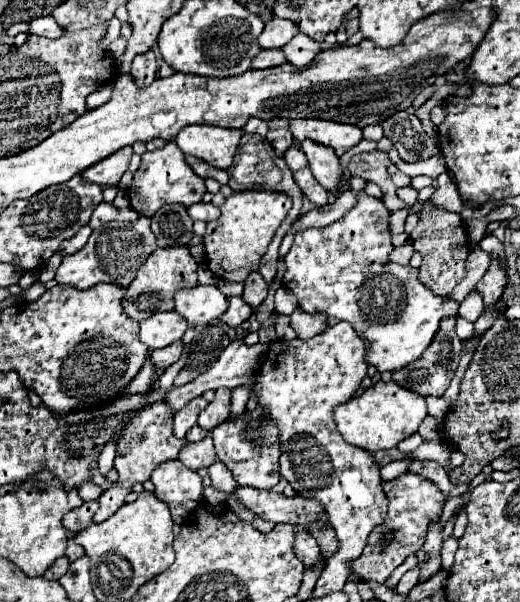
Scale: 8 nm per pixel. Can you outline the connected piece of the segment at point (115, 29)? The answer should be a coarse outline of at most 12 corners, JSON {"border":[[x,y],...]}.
{"border":[[114,16],[110,20],[101,50],[120,36],[121,23]]}

